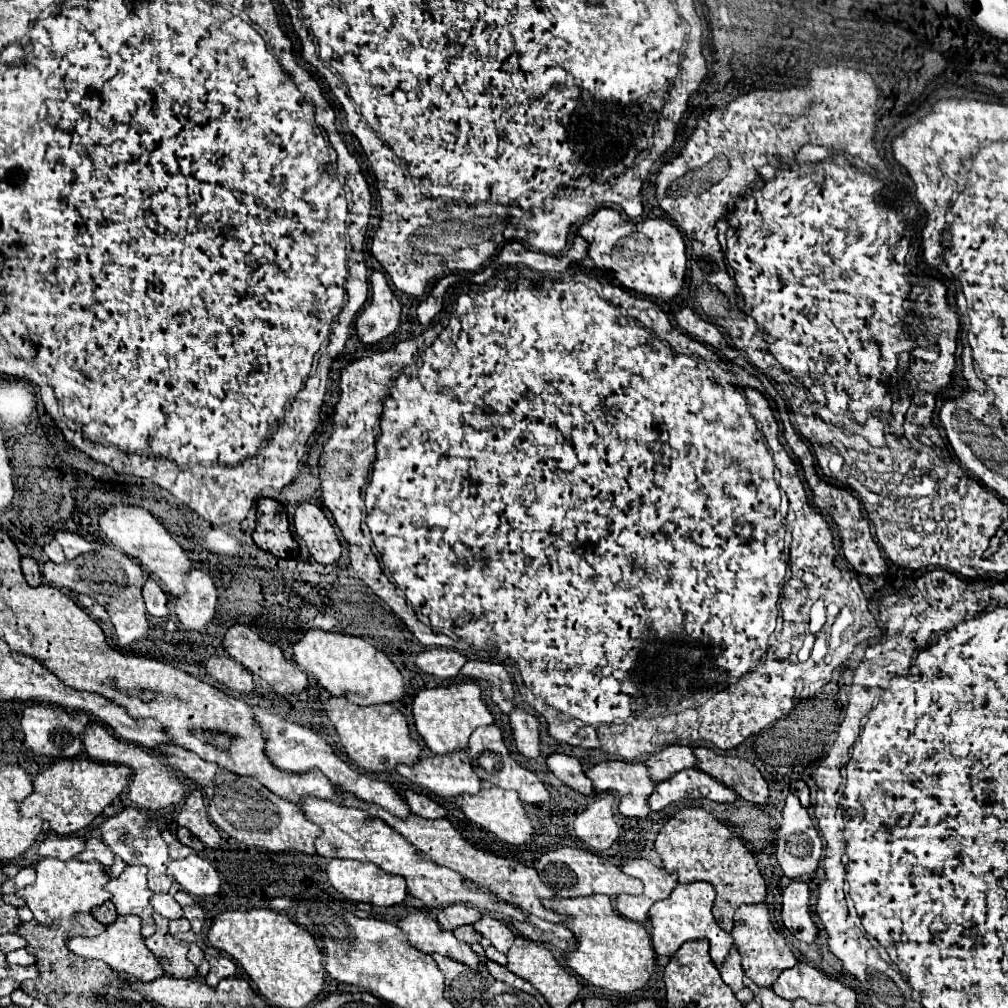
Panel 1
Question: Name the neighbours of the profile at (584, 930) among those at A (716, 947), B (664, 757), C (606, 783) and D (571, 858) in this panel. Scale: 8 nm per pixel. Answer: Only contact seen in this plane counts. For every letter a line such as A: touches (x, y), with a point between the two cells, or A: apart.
A: touches (652, 946)
B: apart
C: apart
D: touches (586, 895)

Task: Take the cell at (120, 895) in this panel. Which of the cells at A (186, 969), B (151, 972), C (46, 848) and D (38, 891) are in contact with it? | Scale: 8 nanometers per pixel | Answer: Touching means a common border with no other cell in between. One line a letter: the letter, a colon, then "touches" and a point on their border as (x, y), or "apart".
A: touches (154, 926)
B: touches (139, 919)
C: apart
D: touches (107, 889)

